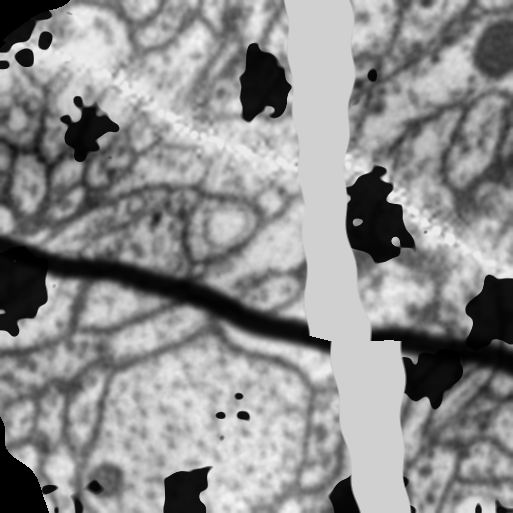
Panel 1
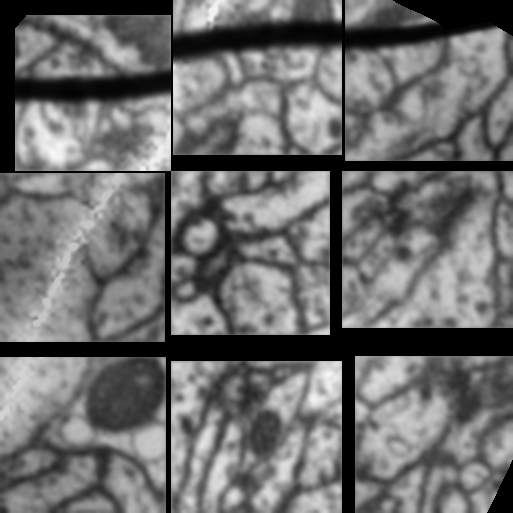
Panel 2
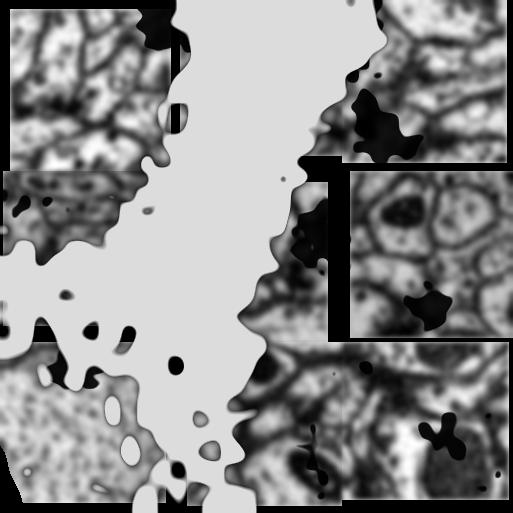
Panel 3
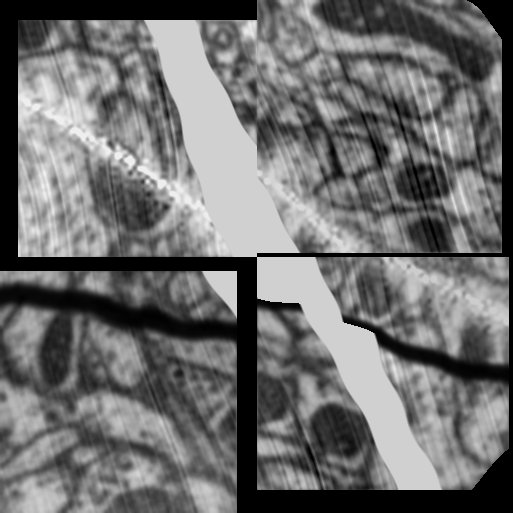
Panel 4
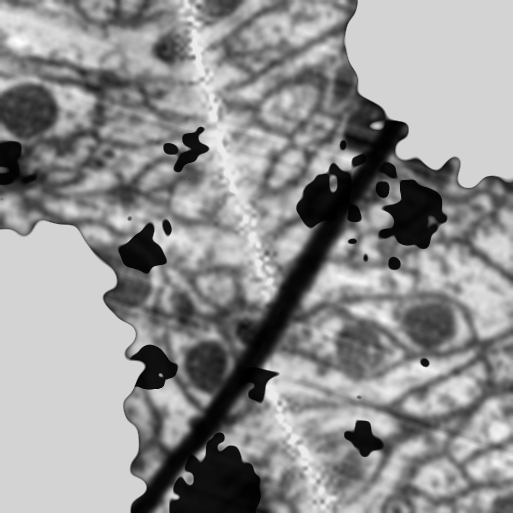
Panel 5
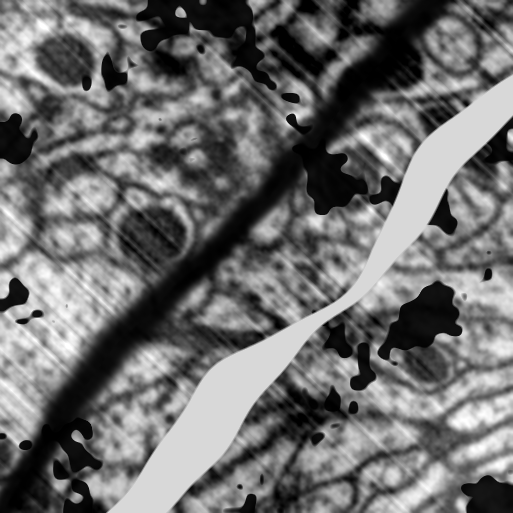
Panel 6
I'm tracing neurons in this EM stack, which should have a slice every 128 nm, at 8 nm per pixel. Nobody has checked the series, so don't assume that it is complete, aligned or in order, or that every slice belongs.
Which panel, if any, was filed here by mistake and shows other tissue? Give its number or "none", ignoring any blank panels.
none

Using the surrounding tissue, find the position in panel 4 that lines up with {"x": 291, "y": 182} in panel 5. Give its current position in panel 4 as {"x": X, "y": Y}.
{"x": 326, "y": 208}

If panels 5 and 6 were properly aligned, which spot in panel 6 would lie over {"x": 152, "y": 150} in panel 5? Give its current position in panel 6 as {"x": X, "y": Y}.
{"x": 193, "y": 111}

